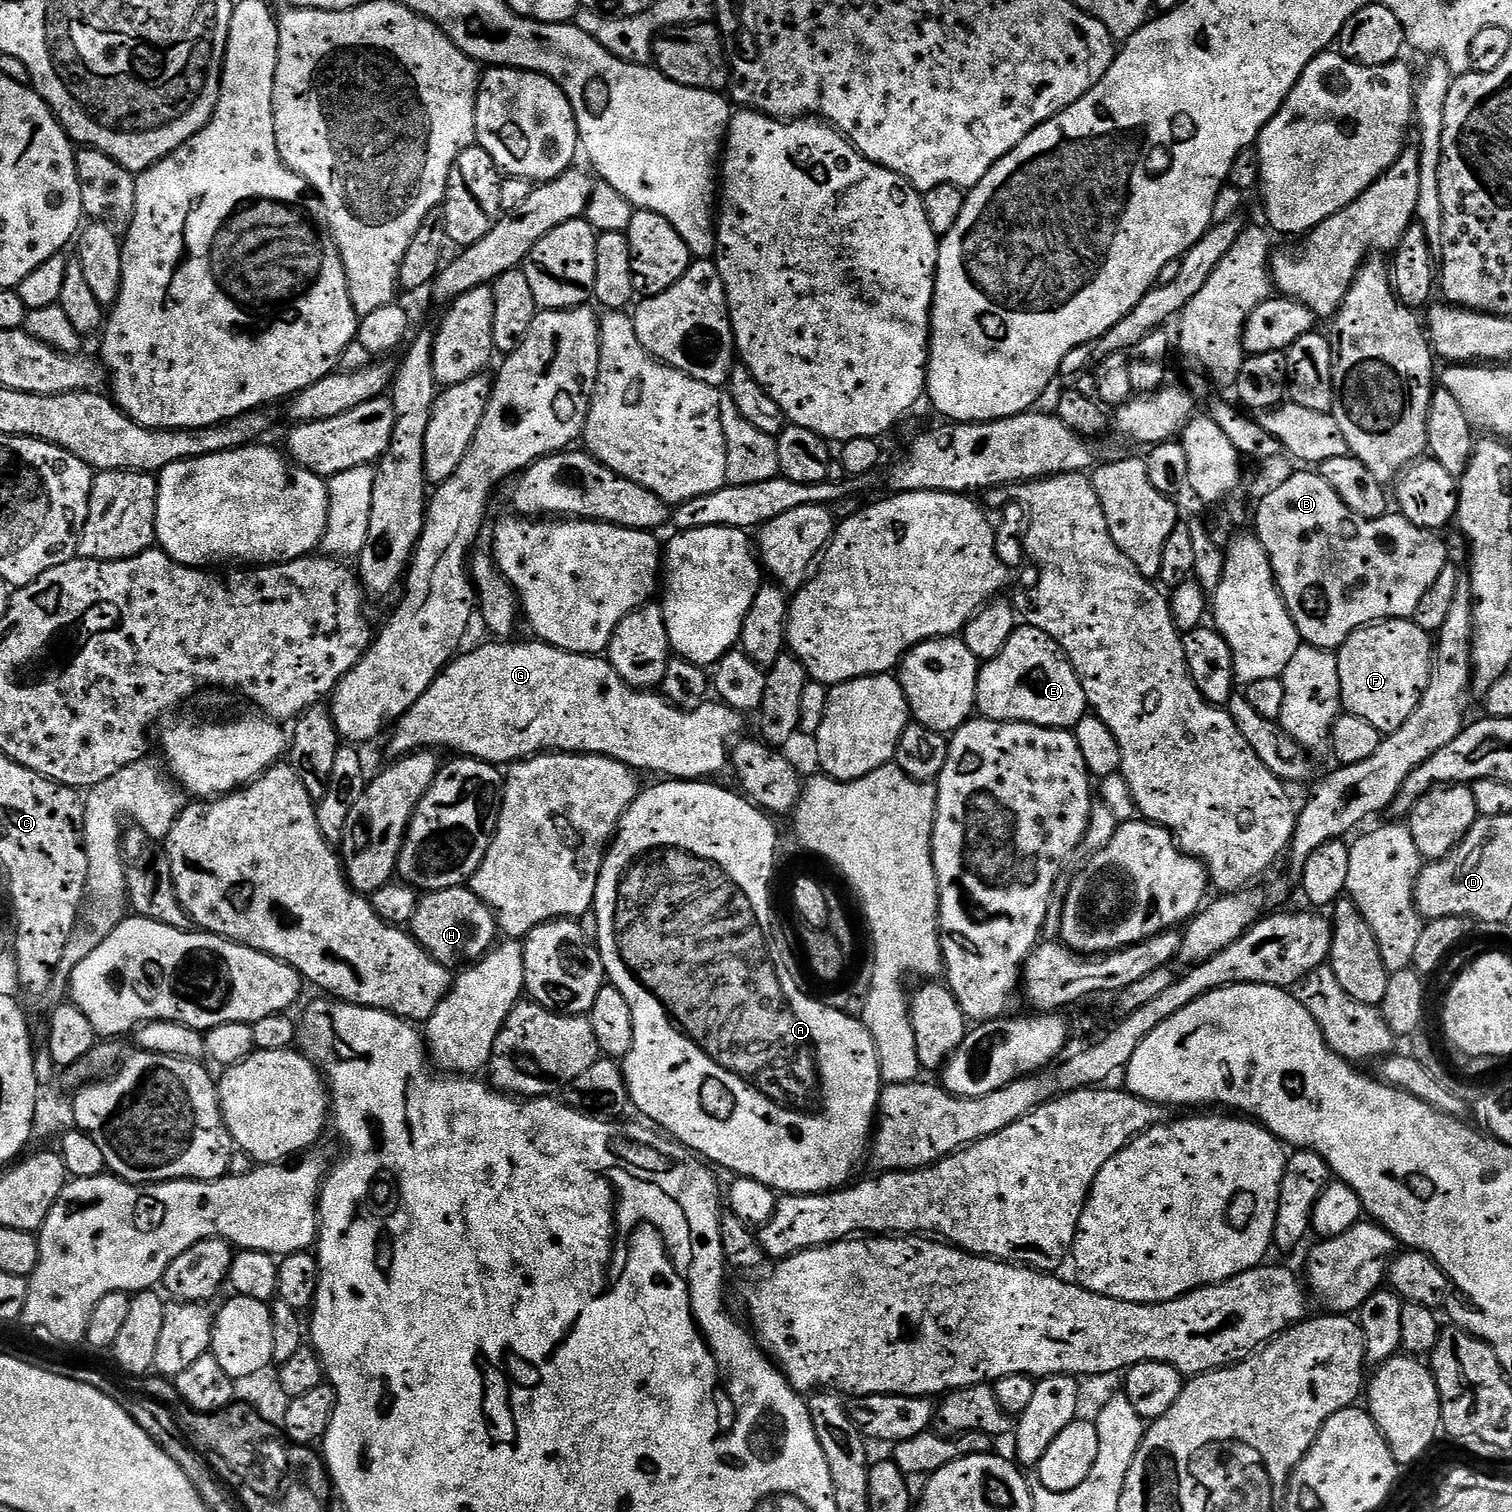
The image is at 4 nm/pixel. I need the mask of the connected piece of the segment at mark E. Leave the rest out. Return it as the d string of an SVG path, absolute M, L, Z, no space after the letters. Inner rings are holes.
M1017 627L993 660L980 665L976 687L976 712L986 720L1015 720L1018 724L1037 724L1043 728L1075 729L1089 711L1080 675L1068 661L1058 642L1042 630Z

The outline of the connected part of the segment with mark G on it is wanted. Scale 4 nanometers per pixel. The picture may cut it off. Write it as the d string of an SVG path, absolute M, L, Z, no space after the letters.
M531 642L532 644L496 643L500 644L484 644L481 648L474 649L473 652L466 653L467 651L465 651L453 658L440 671L440 675L434 678L434 682L426 690L426 694L422 694L422 698L418 698L418 702L414 702L414 706L410 706L410 710L395 721L396 733L393 734L392 741L388 744L389 757L399 758L413 752L438 750L439 747L442 747L449 748L452 754L459 754L461 757L472 757L497 766L511 766L518 760L526 760L529 756L535 756L542 752L578 752L590 756L609 756L618 762L627 764L629 768L640 774L643 774L643 772L661 772L661 777L664 778L698 781L715 777L712 776L715 772L720 772L723 768L727 769L729 767L730 745L743 733L740 731L744 728L745 720L745 717L737 712L735 708L730 708L723 702L715 702L716 704L705 702L696 705L691 710L681 708L679 704L672 703L671 700L657 694L655 691L631 688L618 674L618 670L614 670L612 663L600 654L579 656L573 652L563 652L560 648L551 648L543 642Z

